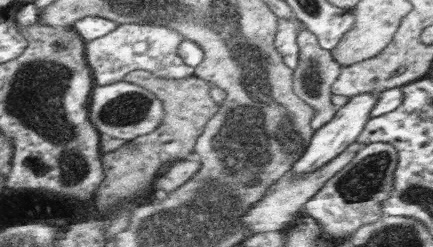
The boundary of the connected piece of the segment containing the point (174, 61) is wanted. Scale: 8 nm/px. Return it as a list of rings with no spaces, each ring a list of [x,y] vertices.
[[[131,23],[119,25],[113,33],[109,33],[103,39],[87,41],[87,59],[91,63],[91,69],[95,71],[95,81],[99,81],[99,87],[121,83],[133,71],[149,71],[165,79],[187,79],[197,75],[197,67],[187,65],[185,59],[179,55],[179,47],[183,43],[185,39],[181,31],[171,29],[167,25]]]

